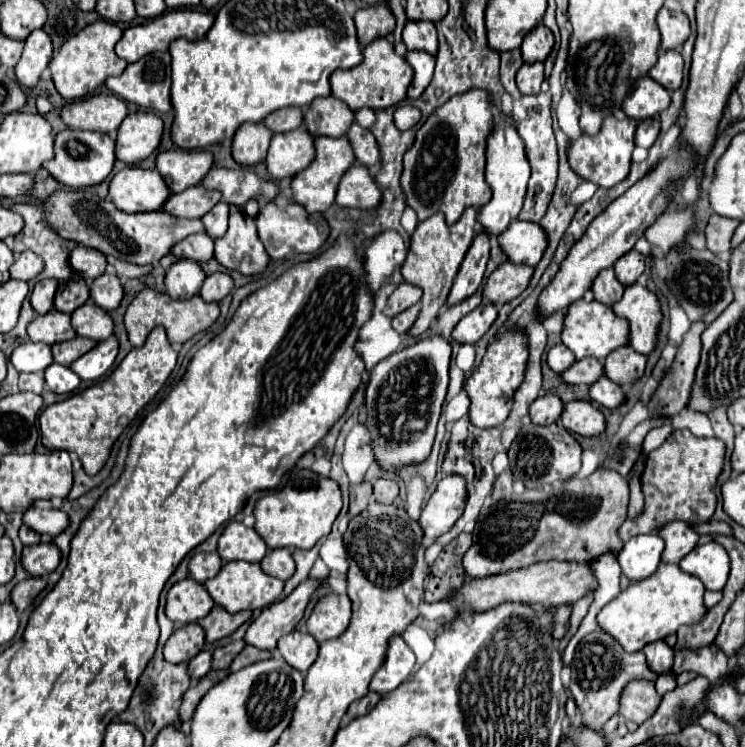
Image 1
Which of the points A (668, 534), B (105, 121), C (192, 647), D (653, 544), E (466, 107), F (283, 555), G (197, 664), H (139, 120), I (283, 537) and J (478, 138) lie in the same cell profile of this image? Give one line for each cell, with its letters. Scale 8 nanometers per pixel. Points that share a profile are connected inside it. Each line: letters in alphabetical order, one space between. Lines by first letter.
A
B
C
D
E J
F
G
H
I

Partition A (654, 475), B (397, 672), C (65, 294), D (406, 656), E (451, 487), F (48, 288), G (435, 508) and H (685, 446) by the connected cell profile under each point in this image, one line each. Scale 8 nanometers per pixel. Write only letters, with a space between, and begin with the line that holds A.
A H
B D
C
E G
F

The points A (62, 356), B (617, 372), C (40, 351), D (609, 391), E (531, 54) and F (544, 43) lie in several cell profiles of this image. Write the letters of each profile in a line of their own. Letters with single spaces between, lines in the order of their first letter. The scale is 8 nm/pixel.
A
B
C
D
E F

